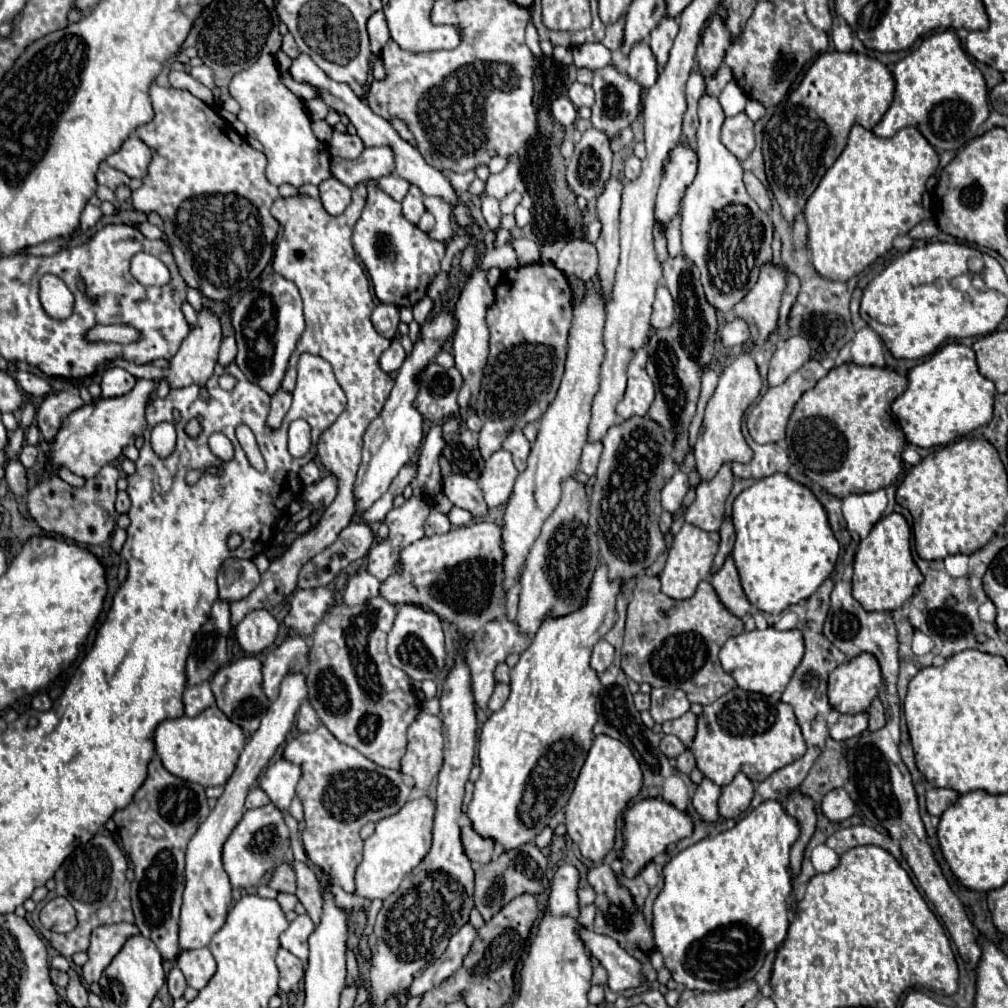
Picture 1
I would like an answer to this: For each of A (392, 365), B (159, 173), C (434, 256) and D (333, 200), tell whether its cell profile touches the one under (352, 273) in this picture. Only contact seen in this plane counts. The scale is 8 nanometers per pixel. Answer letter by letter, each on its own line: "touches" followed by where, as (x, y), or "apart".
A: touches (380, 365)
B: touches (279, 227)
C: touches (356, 221)
D: touches (337, 214)

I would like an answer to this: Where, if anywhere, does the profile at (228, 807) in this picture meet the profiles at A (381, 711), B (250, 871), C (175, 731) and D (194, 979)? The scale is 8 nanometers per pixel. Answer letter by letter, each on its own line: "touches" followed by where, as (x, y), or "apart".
A: touches (306, 686)
B: touches (221, 853)
C: touches (237, 761)
D: touches (195, 948)

